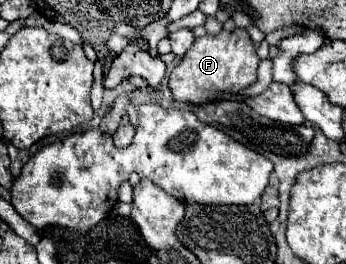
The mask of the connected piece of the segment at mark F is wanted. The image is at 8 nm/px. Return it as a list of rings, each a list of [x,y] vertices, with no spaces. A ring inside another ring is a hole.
[[[236,28],[234,32],[222,30],[218,34],[204,34],[194,40],[186,56],[172,70],[170,90],[176,100],[196,106],[220,98],[218,94],[222,92],[236,94],[238,90],[244,90],[246,86],[254,84],[256,70],[258,70],[258,54],[246,30]]]

